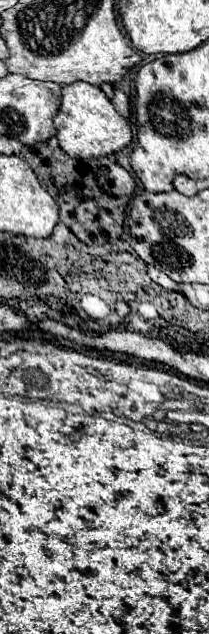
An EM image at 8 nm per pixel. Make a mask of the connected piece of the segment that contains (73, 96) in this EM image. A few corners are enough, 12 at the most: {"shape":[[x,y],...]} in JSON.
{"shape":[[63,86],[55,116],[71,158],[111,156],[133,140],[101,88]]}

